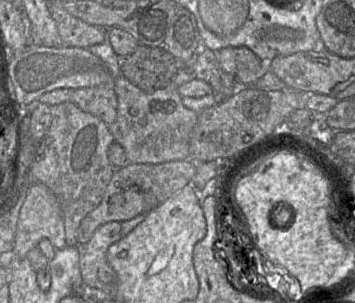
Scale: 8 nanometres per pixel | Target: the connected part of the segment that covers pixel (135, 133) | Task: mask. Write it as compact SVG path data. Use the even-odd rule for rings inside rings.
M120 75L114 78L114 91L118 102L117 116L115 121L109 124L108 127L115 142L124 148L128 163L159 164L190 158L189 138L197 123L198 113L183 105L178 86L170 84L154 92L145 92L133 85L126 77Z

